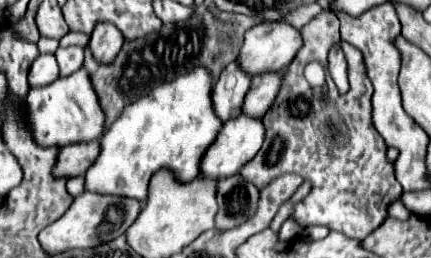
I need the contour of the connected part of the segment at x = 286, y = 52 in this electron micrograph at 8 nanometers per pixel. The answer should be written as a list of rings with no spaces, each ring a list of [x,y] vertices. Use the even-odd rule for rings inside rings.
[[[264,22],[244,34],[244,44],[236,62],[238,68],[250,76],[278,72],[290,64],[300,46],[302,40],[296,28],[284,22]]]

